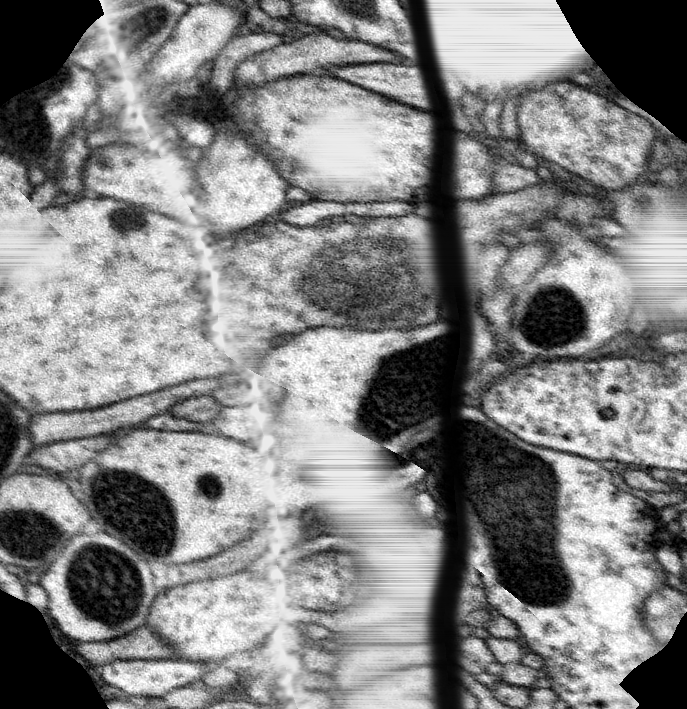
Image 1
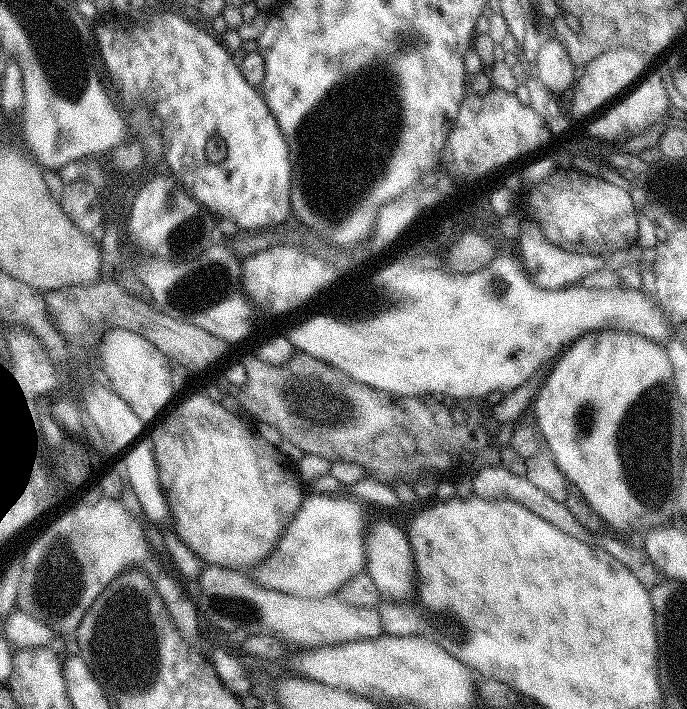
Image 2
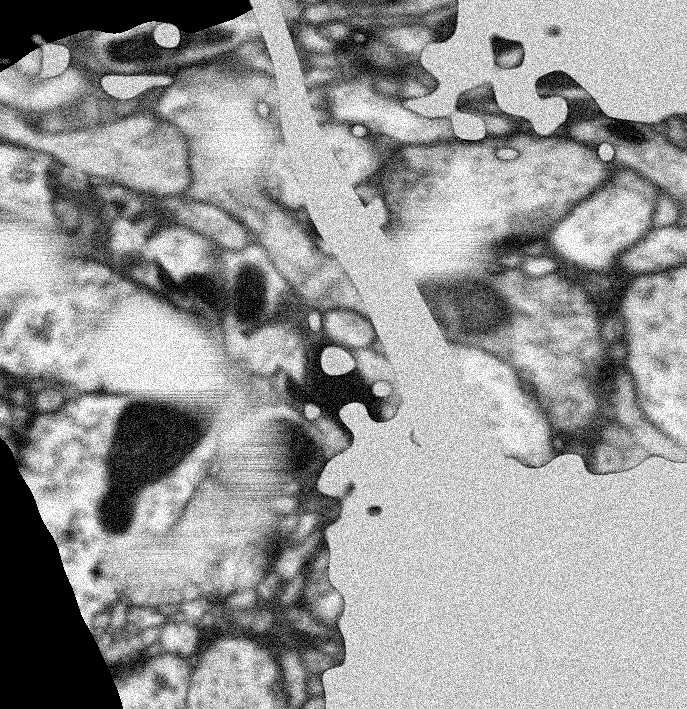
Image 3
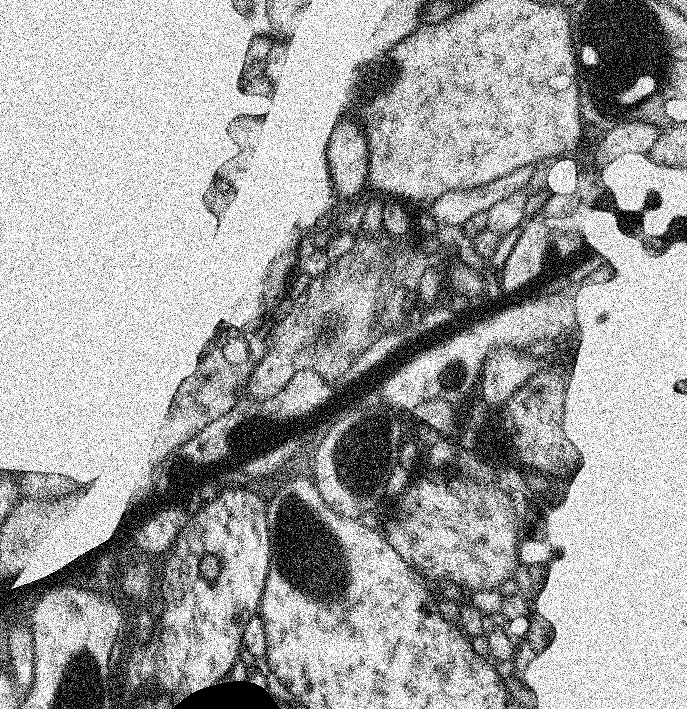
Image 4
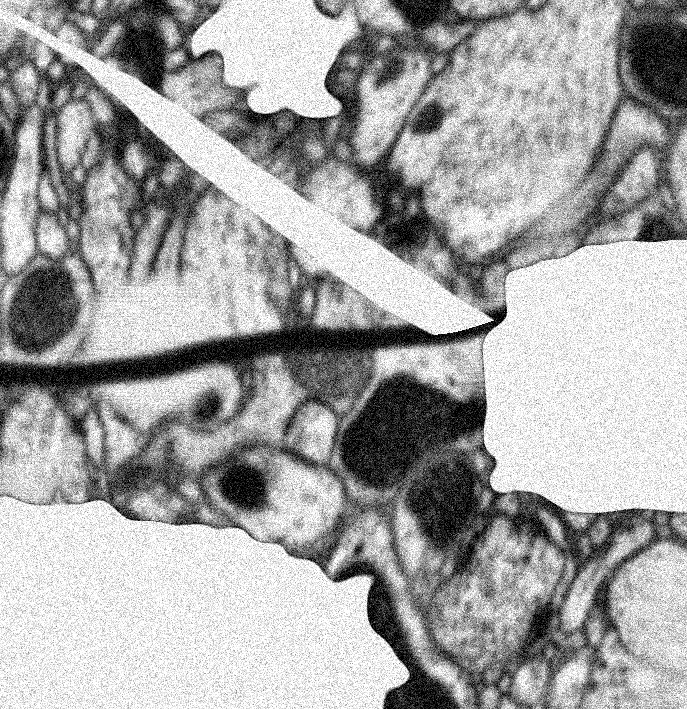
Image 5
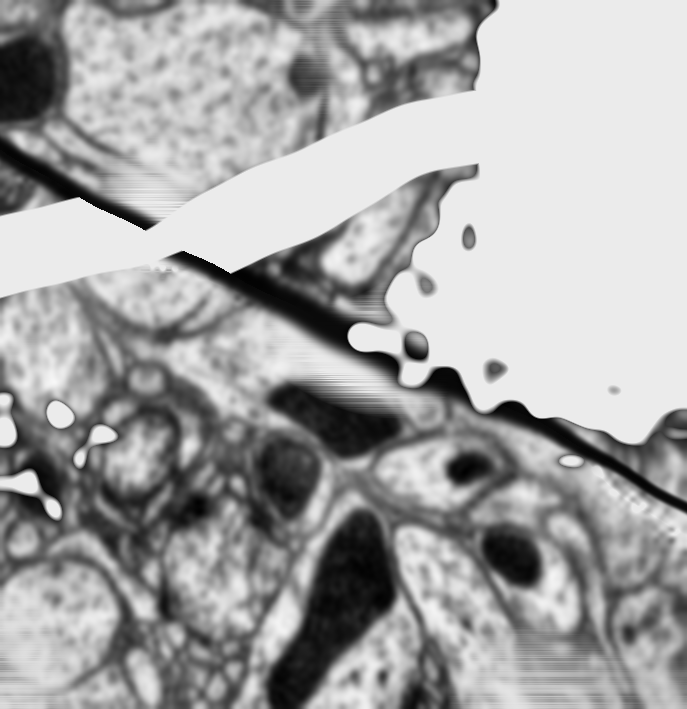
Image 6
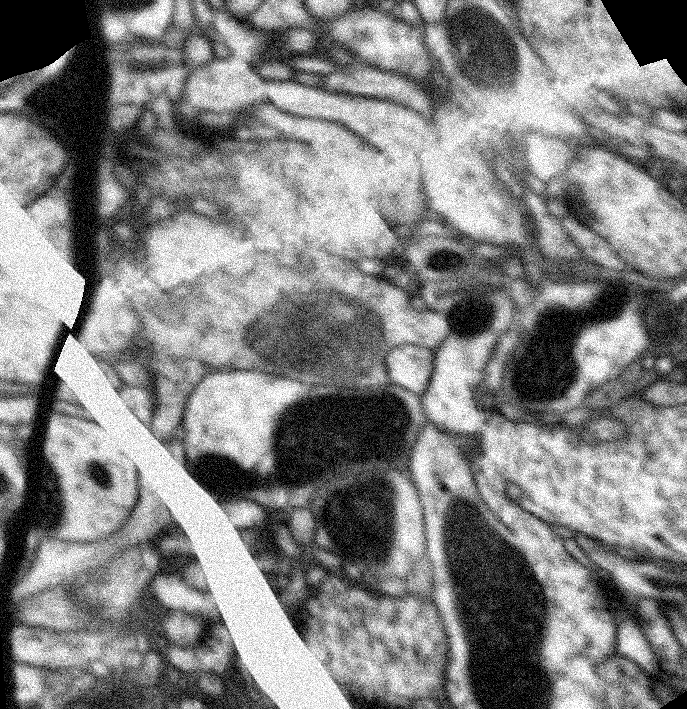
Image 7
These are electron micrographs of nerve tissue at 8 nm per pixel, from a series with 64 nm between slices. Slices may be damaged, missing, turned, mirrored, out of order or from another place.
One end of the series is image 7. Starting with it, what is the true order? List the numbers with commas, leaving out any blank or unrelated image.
7, 5, 1, 6, 3, 2, 4

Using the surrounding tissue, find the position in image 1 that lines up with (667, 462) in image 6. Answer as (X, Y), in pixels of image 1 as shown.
(541, 118)

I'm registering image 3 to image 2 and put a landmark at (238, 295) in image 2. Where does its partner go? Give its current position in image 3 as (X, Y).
(269, 325)

